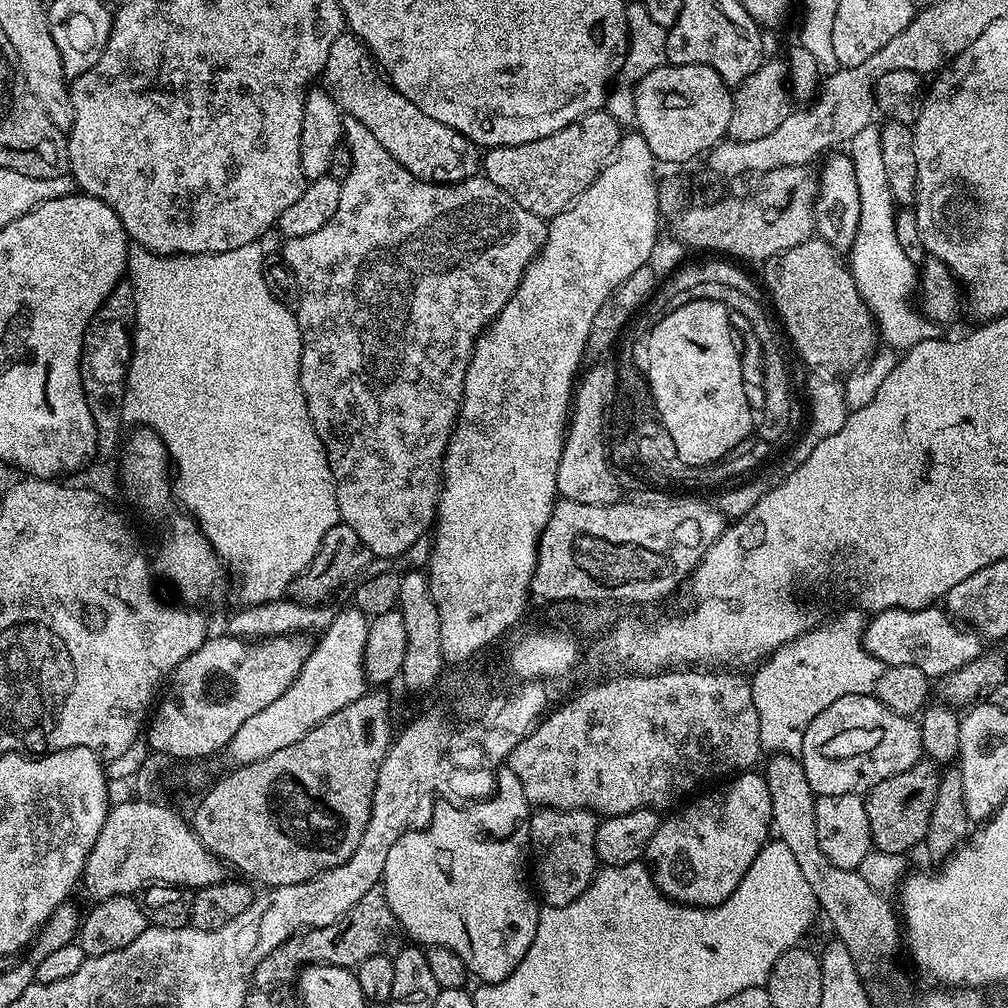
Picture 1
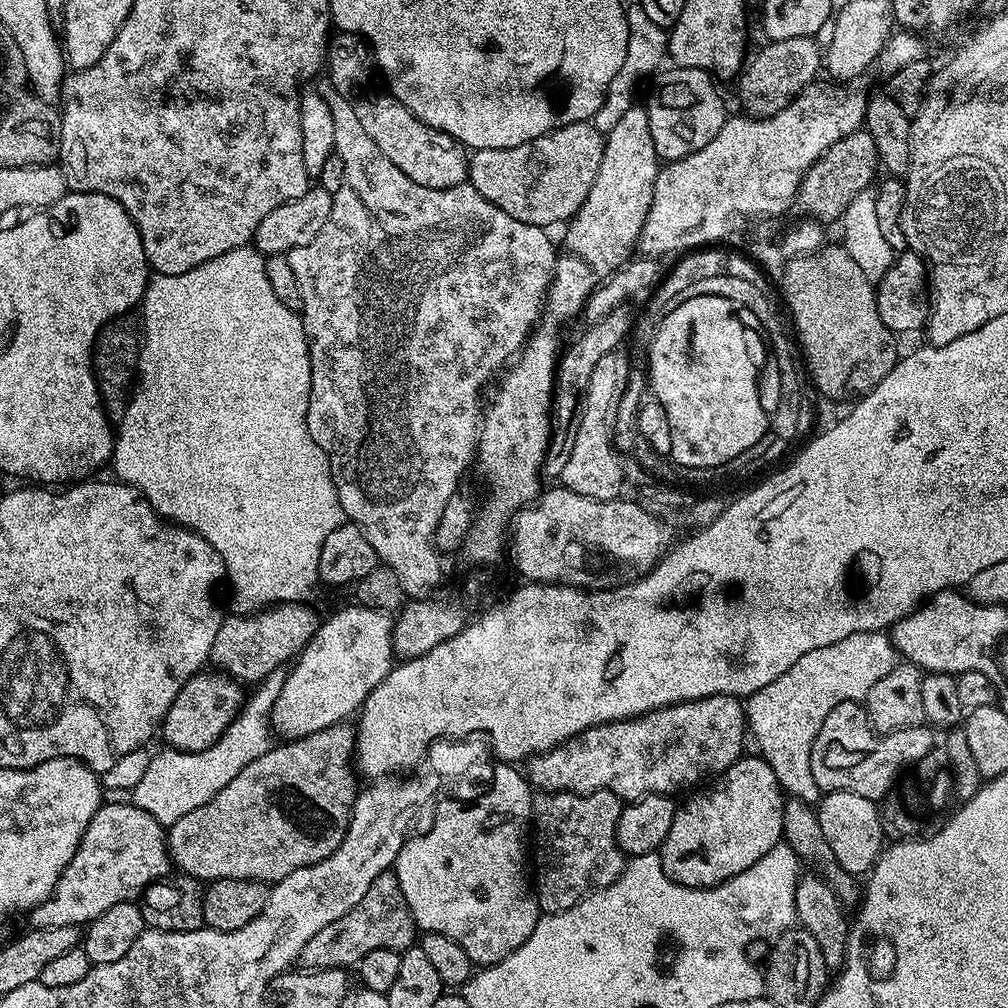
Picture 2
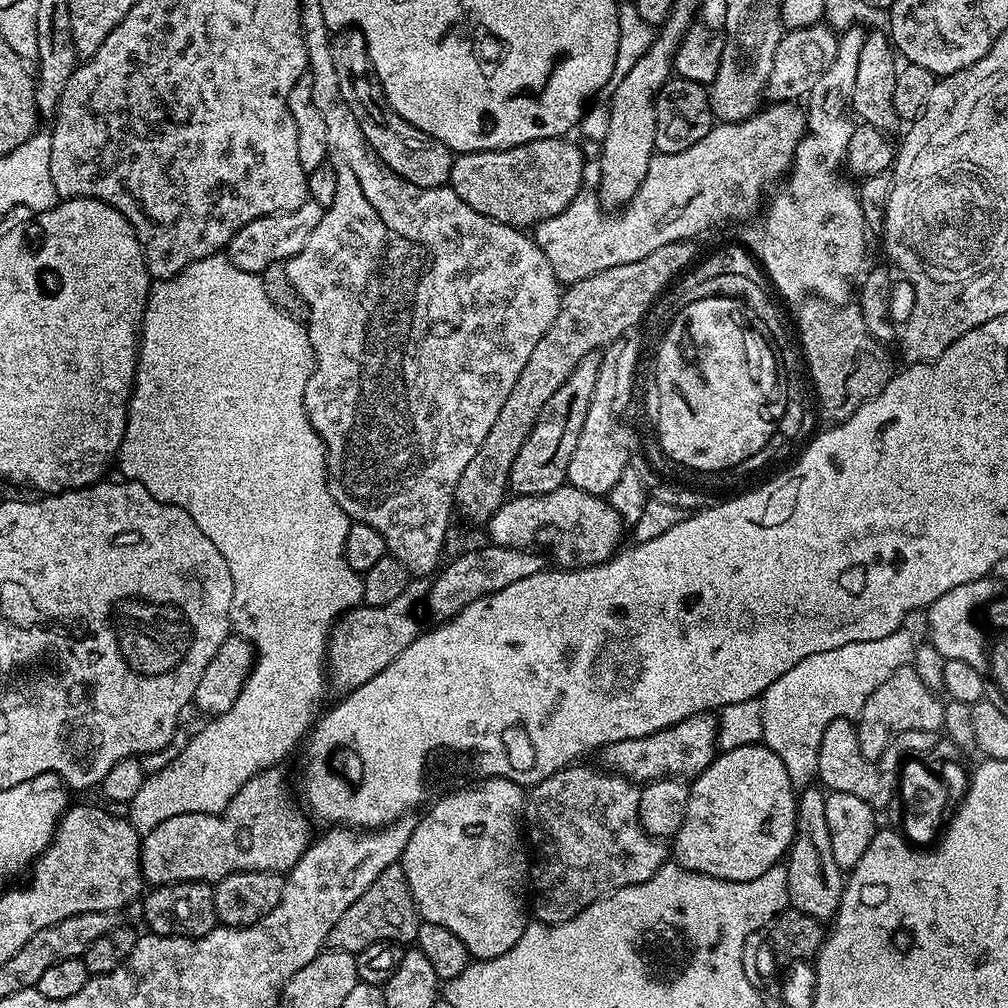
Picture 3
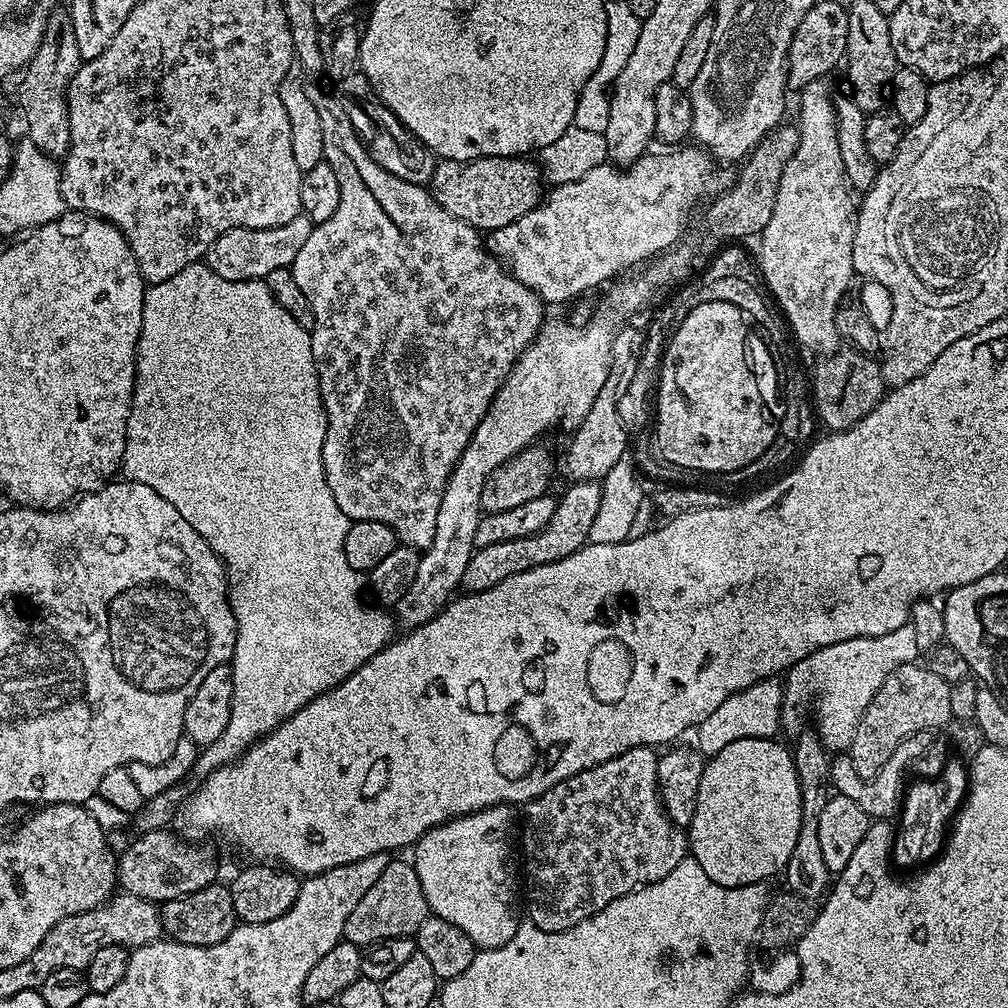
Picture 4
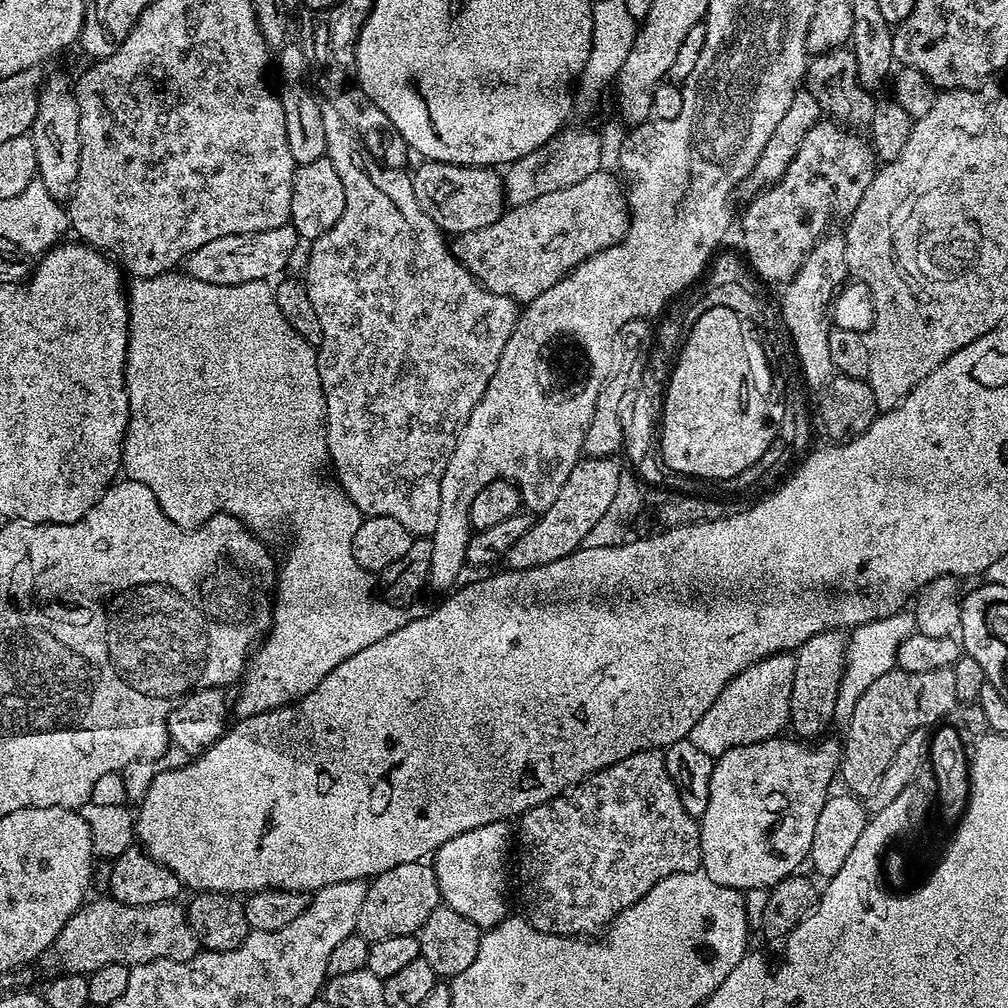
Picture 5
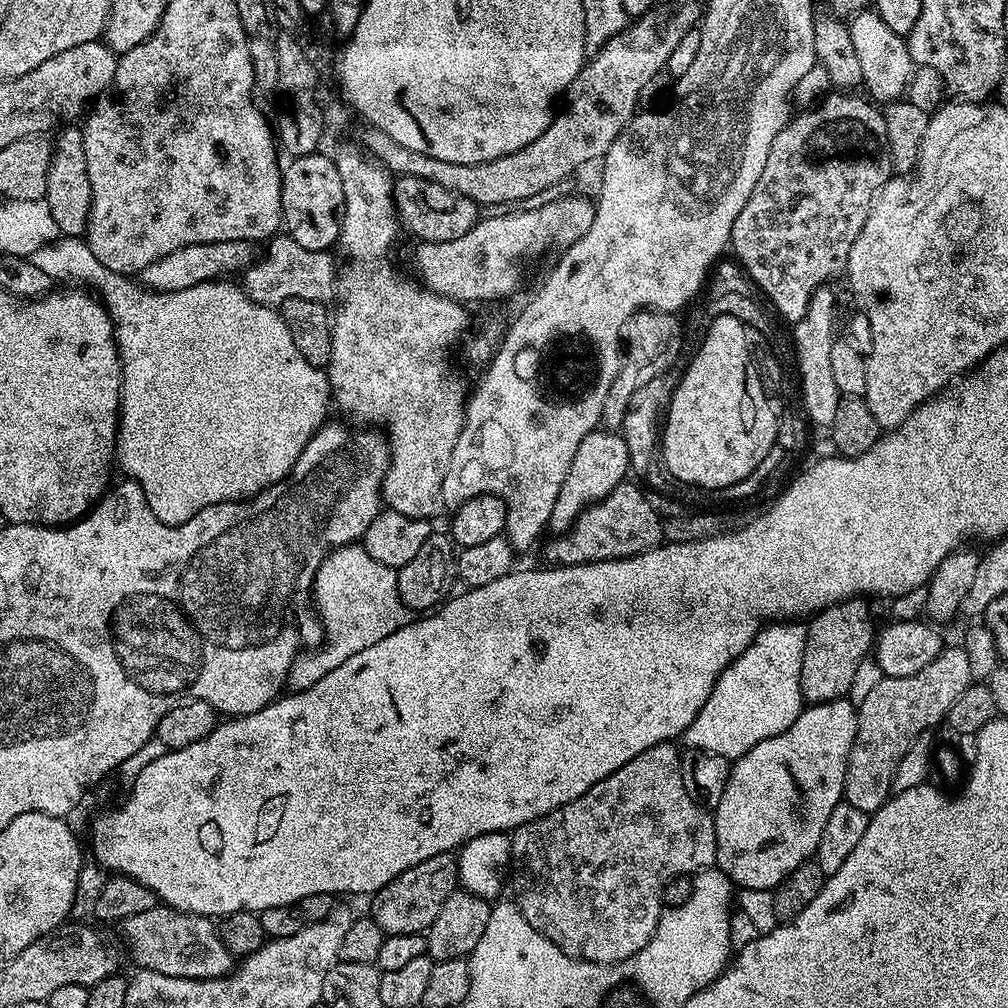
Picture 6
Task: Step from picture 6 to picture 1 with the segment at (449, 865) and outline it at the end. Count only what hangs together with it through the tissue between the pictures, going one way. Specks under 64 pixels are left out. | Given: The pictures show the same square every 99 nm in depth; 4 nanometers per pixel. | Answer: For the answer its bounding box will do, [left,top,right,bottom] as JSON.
[254,886,406,986]

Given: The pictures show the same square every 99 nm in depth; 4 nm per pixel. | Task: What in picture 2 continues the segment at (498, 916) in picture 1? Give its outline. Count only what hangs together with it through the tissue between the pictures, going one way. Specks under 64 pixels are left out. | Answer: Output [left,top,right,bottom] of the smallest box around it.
[394,762,542,966]

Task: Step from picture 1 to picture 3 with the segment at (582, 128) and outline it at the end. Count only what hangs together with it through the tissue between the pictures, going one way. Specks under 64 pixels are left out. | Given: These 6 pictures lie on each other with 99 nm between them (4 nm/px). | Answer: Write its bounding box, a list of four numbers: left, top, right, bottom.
[448,138,585,229]

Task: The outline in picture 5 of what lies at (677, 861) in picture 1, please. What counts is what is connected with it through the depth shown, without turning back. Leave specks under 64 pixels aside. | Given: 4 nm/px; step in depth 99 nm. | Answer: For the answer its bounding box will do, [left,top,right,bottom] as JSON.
[698,738,842,890]

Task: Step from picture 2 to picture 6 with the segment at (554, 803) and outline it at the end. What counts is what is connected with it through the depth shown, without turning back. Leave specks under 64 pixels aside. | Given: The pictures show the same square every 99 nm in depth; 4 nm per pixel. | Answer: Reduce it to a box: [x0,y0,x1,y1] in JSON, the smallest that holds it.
[510,742,716,964]

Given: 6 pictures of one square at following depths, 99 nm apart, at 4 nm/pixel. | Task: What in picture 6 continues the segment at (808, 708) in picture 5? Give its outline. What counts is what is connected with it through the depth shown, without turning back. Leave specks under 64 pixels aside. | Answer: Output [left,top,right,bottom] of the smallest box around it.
[800,598,874,705]

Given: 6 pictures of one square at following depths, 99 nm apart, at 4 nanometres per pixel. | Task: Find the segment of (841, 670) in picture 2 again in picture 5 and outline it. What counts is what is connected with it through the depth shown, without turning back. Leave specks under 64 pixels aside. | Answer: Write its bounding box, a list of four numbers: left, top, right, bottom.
[834,610,916,722]

